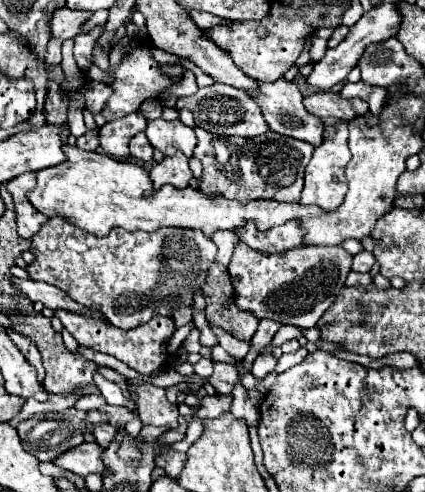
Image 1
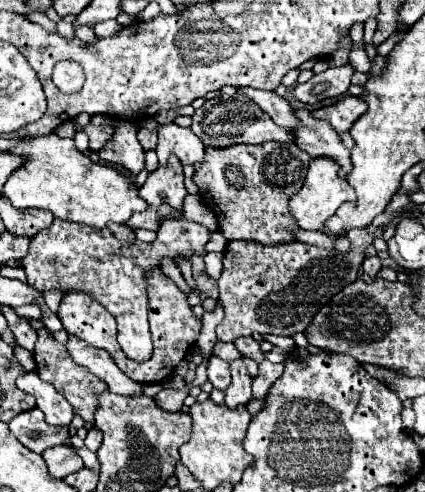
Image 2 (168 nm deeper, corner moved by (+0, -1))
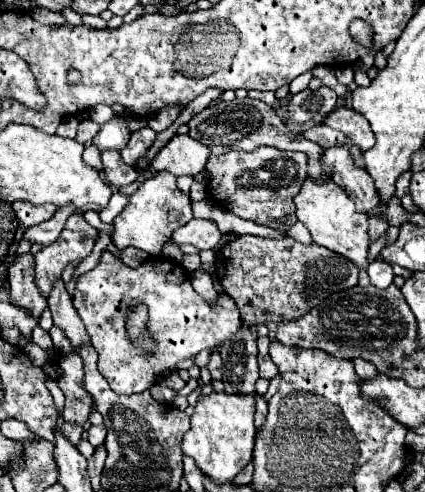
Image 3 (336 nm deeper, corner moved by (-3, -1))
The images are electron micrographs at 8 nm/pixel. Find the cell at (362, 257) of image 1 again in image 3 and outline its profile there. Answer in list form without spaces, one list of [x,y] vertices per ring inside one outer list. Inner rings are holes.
[[[373,260],[369,264],[369,268],[367,268],[367,274],[371,278],[371,284],[377,286],[377,288],[387,288],[395,278],[391,266],[387,262],[383,262],[383,260]]]

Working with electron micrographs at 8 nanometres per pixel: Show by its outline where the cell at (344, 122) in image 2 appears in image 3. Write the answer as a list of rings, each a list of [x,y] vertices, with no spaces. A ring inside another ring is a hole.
[[[337,108],[337,110],[333,110],[325,118],[325,124],[339,130],[339,132],[343,132],[361,150],[369,150],[369,148],[375,146],[375,136],[371,132],[369,122],[361,114],[355,114],[353,108]]]

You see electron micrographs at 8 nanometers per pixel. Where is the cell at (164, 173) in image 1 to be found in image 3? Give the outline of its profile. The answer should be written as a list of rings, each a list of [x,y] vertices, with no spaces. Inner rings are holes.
[[[157,172],[153,178],[145,180],[135,194],[129,196],[127,206],[123,212],[113,220],[113,232],[111,232],[111,242],[123,250],[123,248],[139,248],[147,254],[161,254],[163,244],[171,240],[171,234],[187,224],[193,214],[191,214],[191,200],[177,188],[177,178],[169,172]]]

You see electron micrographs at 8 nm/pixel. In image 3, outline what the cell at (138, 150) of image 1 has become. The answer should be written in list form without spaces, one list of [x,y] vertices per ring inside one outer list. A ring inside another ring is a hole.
[[[165,106],[165,108],[161,108],[161,110],[149,120],[149,128],[155,130],[155,132],[167,130],[167,128],[177,120],[177,116],[179,116],[181,110],[183,110],[181,106]]]

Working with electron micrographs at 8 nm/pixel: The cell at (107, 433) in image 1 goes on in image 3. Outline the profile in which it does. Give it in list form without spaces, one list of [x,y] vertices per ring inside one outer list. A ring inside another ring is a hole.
[[[91,426],[91,430],[87,432],[87,440],[93,444],[93,446],[101,446],[105,442],[105,436],[107,436],[107,430],[105,426]]]

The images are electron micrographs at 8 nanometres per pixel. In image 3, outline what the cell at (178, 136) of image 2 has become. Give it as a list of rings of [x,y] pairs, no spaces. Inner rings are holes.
[[[189,134],[173,136],[151,160],[151,168],[157,172],[171,172],[173,176],[197,176],[203,172],[211,150],[197,140],[191,140]]]

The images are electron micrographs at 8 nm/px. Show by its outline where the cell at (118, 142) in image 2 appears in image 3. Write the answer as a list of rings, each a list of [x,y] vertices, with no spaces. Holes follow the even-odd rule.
[[[101,156],[101,160],[105,164],[105,178],[113,188],[121,188],[137,180],[135,168],[125,164],[121,156]]]

